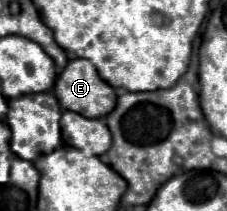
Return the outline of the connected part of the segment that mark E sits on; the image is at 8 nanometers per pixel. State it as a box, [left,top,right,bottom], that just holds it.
[55,61,117,117]

